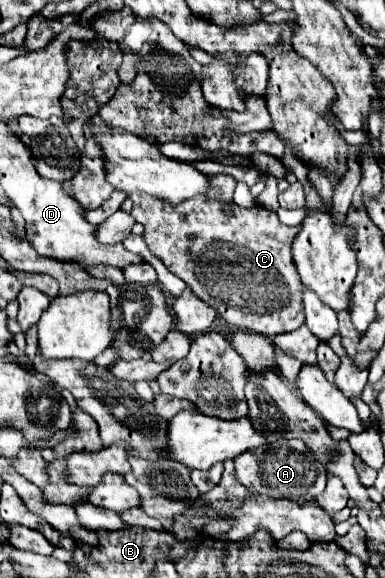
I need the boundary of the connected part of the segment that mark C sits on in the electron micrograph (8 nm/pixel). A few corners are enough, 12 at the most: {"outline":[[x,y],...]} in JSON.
{"outline":[[142,193],[148,249],[226,323],[304,323],[298,227]]}

